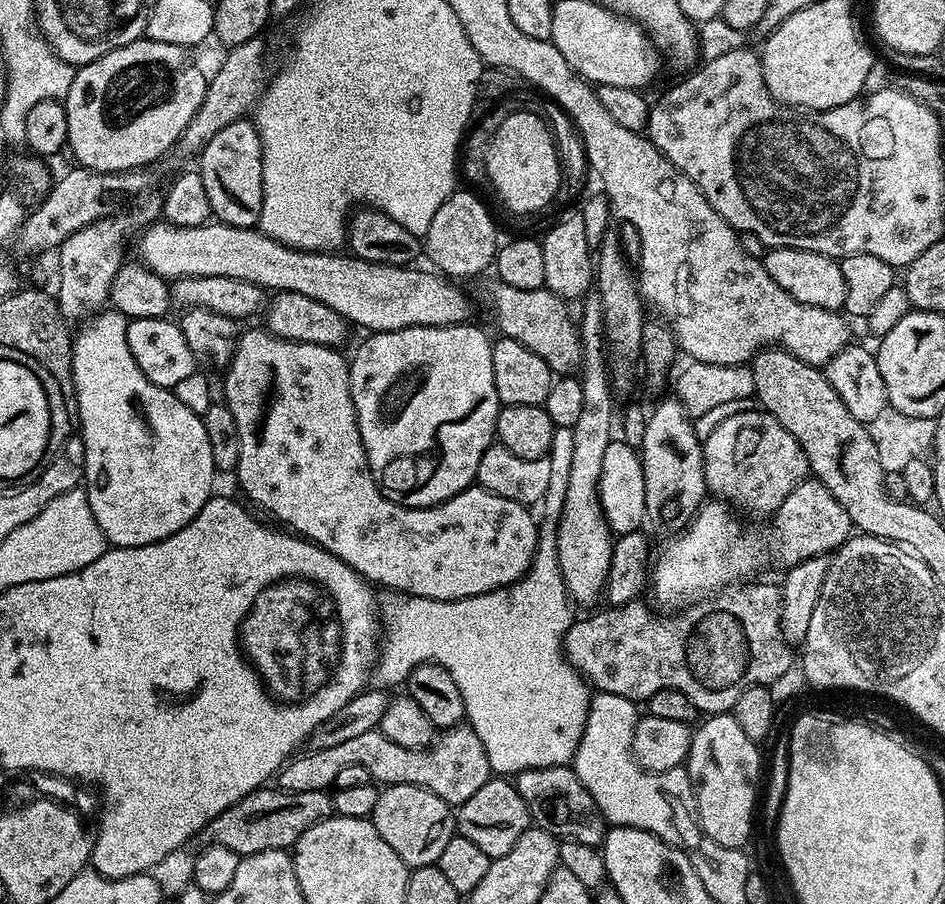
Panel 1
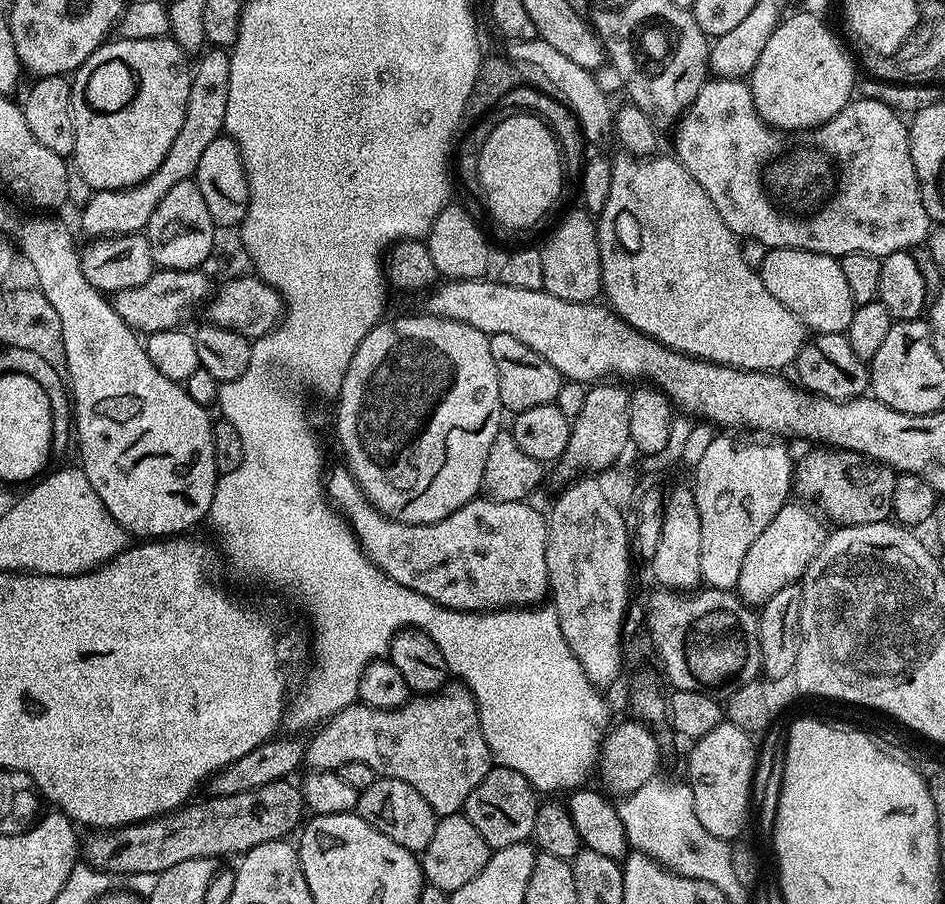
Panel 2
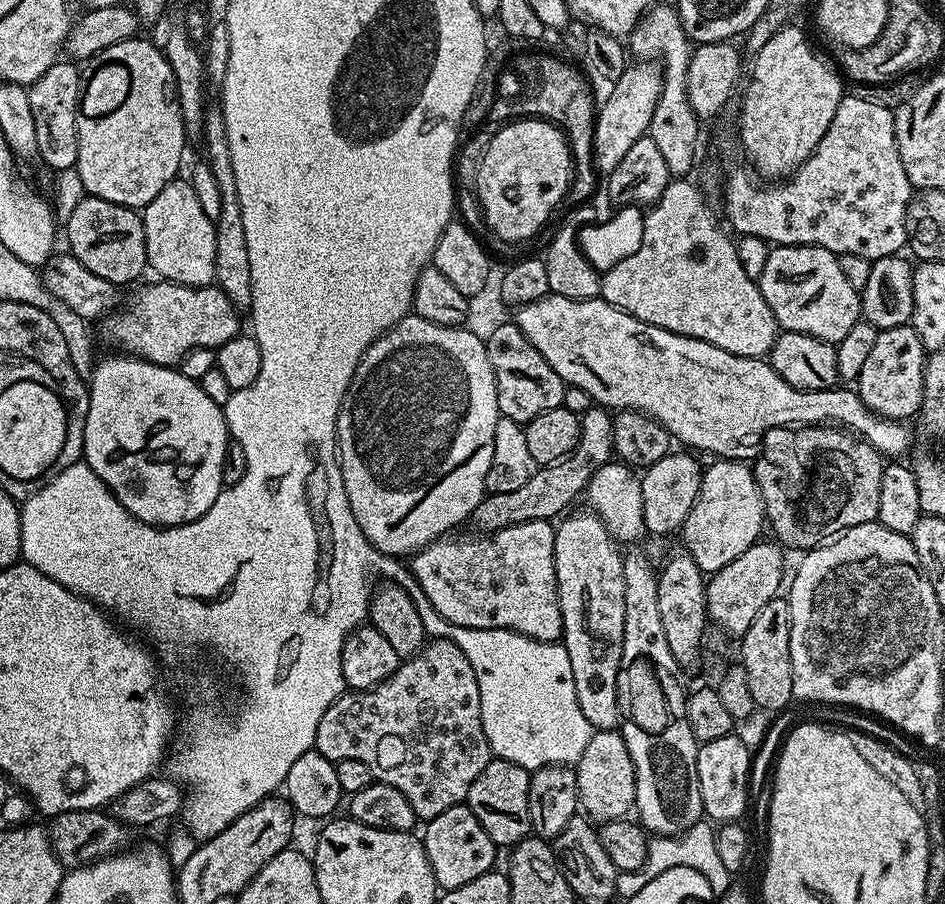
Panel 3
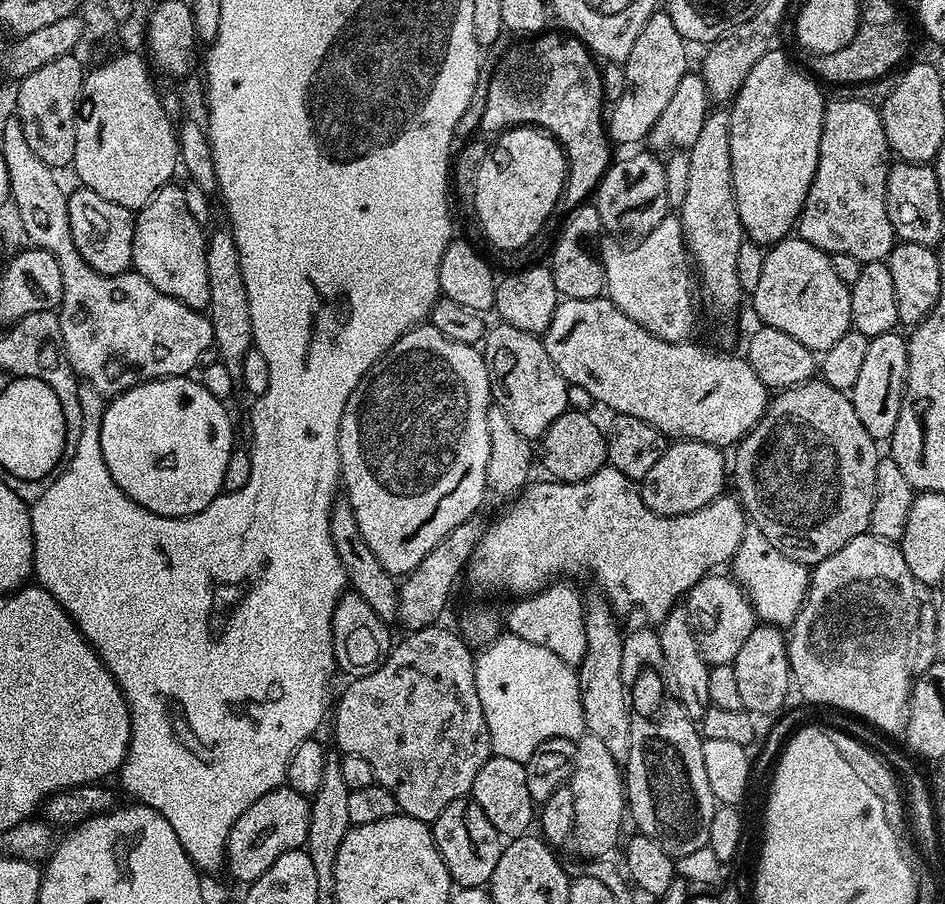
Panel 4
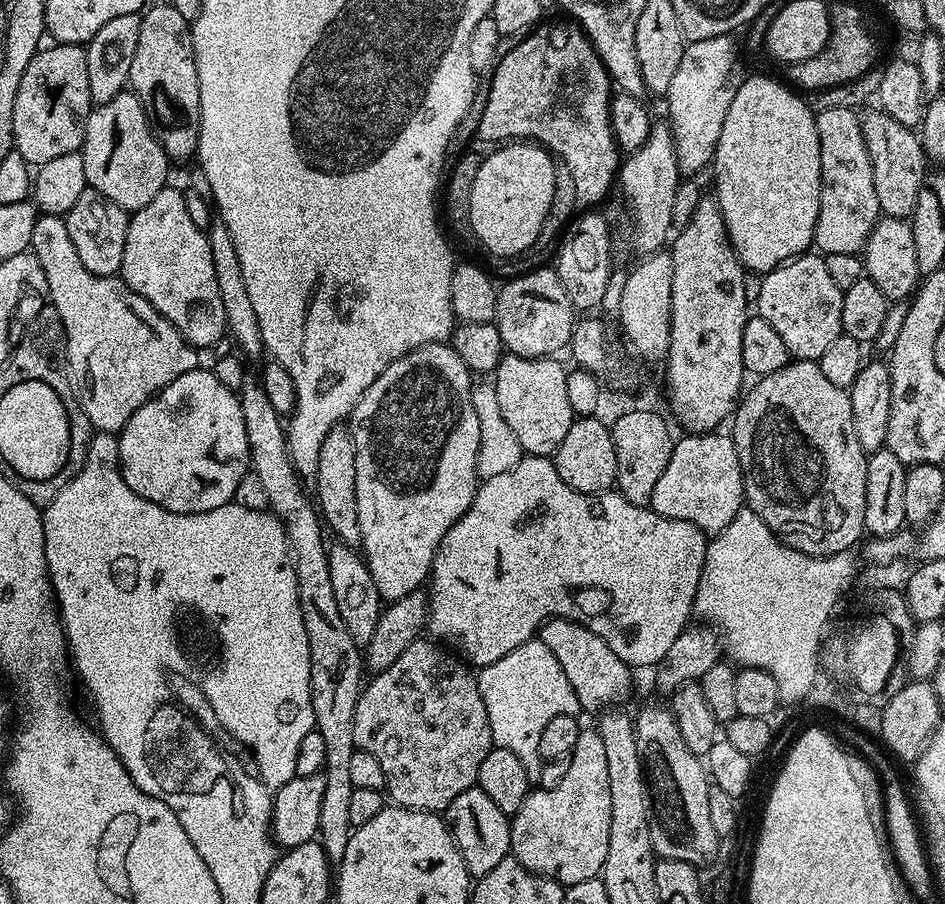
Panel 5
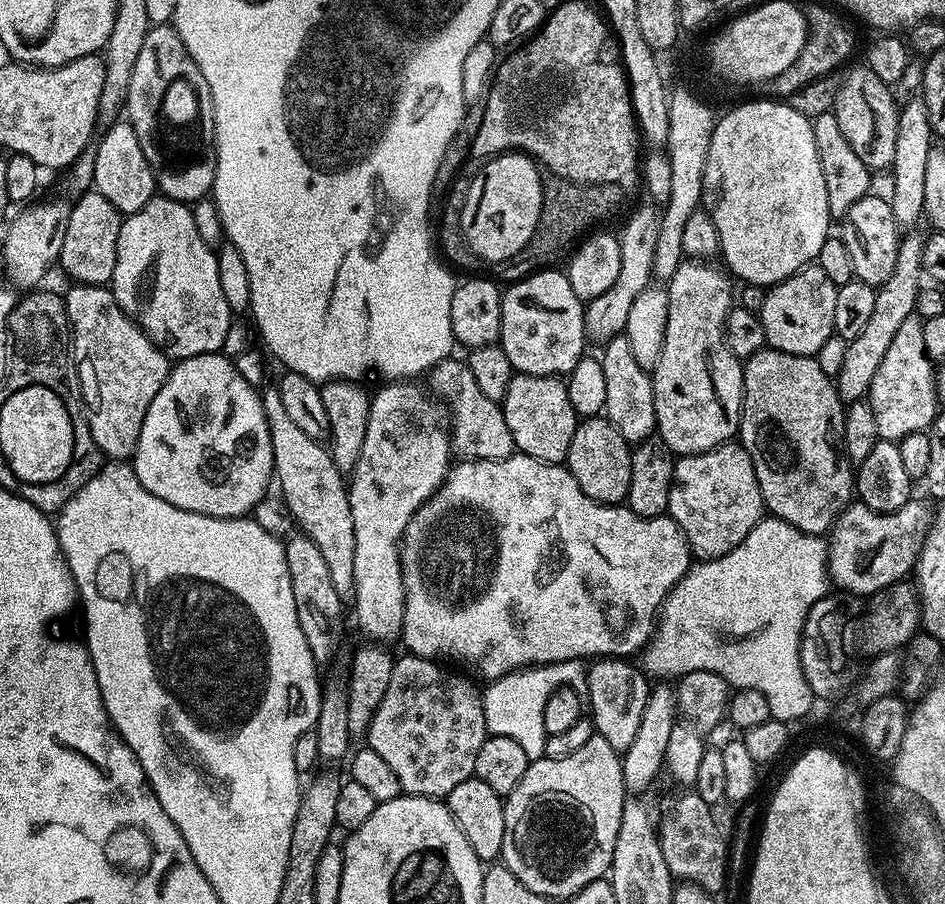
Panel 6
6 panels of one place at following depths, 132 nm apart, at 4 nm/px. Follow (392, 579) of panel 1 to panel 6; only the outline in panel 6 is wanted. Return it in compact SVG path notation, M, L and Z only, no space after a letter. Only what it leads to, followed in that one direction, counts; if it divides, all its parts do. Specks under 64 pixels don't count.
M600 658L593 664L596 665L586 672L586 704L592 707L592 727L595 735L606 738L616 752L623 754L630 742L634 742L634 734L638 734L638 722L642 722L642 710L646 710L646 698L650 691L649 677L624 658Z

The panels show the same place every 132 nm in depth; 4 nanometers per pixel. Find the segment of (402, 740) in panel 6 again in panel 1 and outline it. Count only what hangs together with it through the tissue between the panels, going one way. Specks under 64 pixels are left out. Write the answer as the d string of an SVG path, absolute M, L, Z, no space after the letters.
M466 722L443 729L427 748L398 746L377 730L362 734L359 738L349 738L339 746L330 746L330 750L309 751L307 755L297 755L280 769L278 787L281 792L328 790L335 785L338 770L343 770L346 766L362 766L377 785L422 786L438 794L438 798L446 803L459 806L477 790L482 790L482 786L486 786L486 782L493 775L490 762L486 758L486 750L482 750L482 738L478 738L478 734L474 734L474 730Z

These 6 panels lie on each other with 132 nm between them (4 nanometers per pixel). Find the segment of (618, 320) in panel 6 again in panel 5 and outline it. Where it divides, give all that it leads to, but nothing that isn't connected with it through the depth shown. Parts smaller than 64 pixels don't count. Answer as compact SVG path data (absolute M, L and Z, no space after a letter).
M664 122L653 123L645 144L631 153L618 169L618 188L624 191L632 207L632 216L636 219L636 248L640 254L659 252L669 243L674 228L674 194L681 182L682 173L678 166L671 127Z

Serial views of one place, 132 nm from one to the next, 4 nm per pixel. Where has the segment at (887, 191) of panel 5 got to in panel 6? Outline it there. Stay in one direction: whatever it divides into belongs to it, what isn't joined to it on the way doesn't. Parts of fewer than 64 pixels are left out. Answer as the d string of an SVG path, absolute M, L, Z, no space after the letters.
M867 66L847 69L848 77L843 77L838 98L836 99L835 114L838 126L846 142L862 158L869 170L876 168L891 169L894 162L894 146L898 143L898 118L900 109L893 89L882 82L874 71Z

